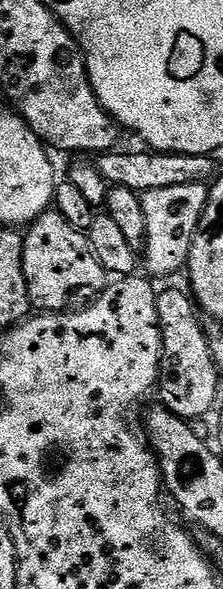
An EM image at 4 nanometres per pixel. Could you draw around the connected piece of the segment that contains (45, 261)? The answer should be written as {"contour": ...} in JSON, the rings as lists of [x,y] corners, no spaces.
{"contour":[[[48,210],[33,224],[24,236],[24,278],[28,282],[31,305],[39,313],[77,310],[95,300],[108,286],[108,273],[96,258],[89,235],[83,229],[74,228],[56,210]]]}

